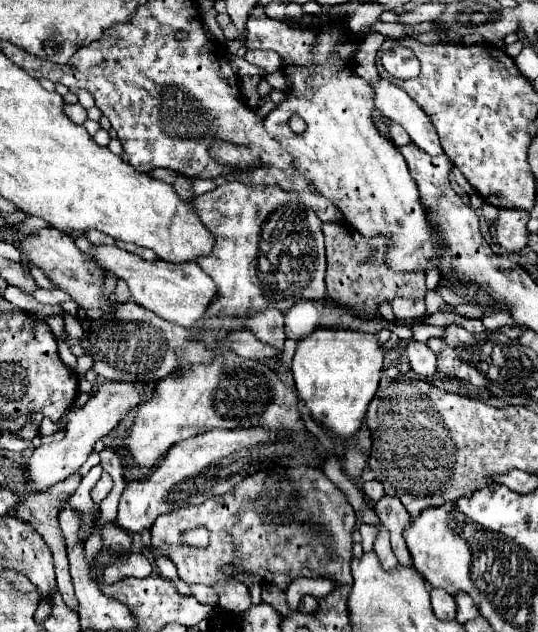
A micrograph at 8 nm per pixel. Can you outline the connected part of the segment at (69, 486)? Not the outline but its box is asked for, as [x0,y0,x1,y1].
[16,473,82,605]

